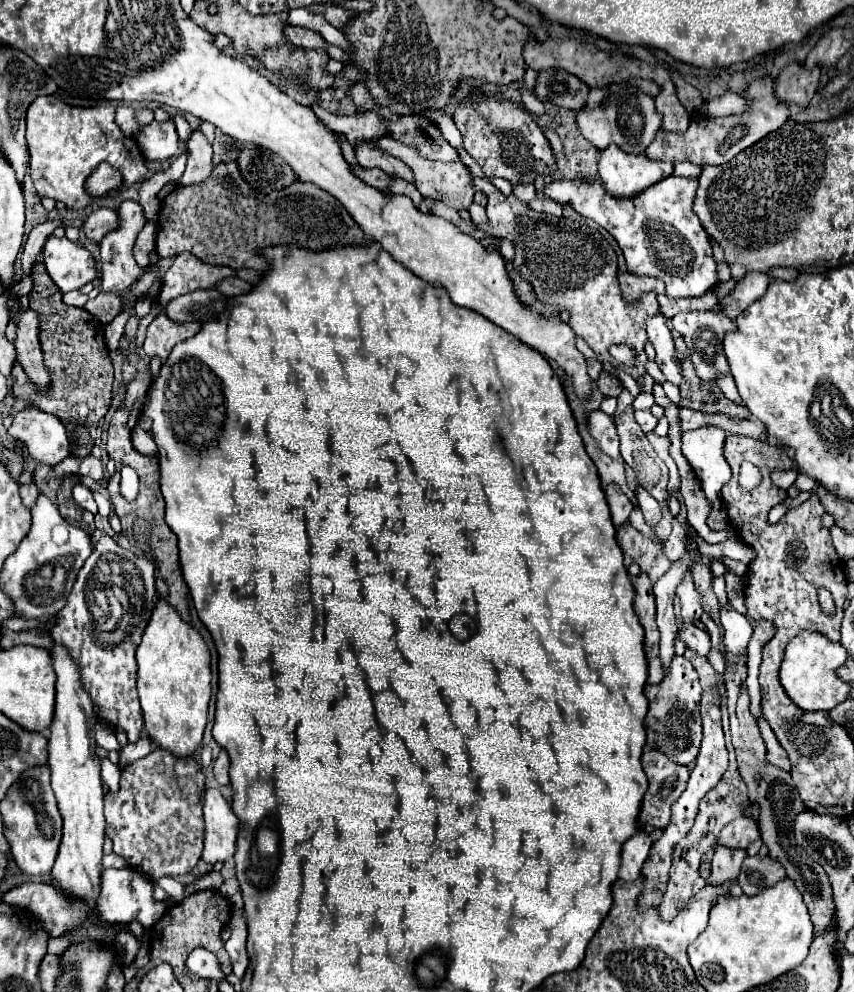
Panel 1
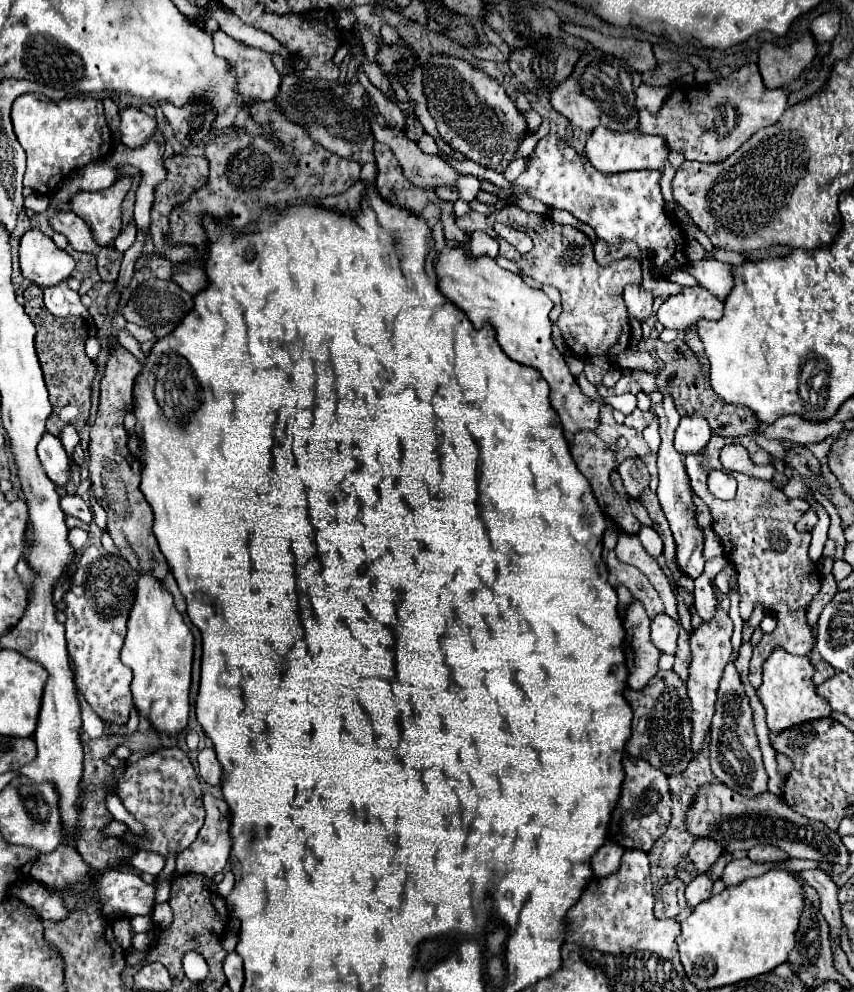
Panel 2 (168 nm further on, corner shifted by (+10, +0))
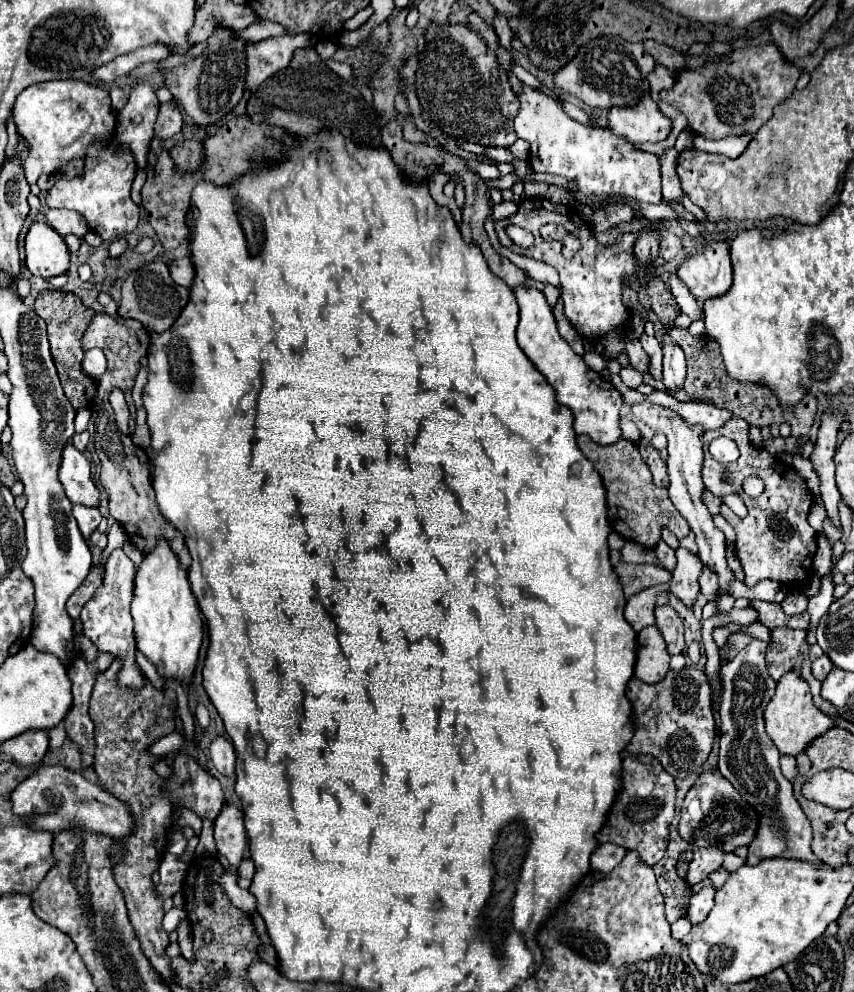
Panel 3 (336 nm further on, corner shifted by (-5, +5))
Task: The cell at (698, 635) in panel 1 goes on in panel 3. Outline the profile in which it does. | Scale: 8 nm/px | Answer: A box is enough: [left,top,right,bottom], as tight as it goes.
[655,606,685,654]

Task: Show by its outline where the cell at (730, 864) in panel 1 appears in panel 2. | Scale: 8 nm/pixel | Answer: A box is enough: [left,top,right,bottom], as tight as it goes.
[686,871,714,907]

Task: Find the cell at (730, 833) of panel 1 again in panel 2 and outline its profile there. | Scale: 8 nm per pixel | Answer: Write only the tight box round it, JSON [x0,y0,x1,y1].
[688,837,724,873]

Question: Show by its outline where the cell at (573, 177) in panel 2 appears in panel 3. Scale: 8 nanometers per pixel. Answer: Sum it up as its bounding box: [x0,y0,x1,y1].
[513,84,661,208]

